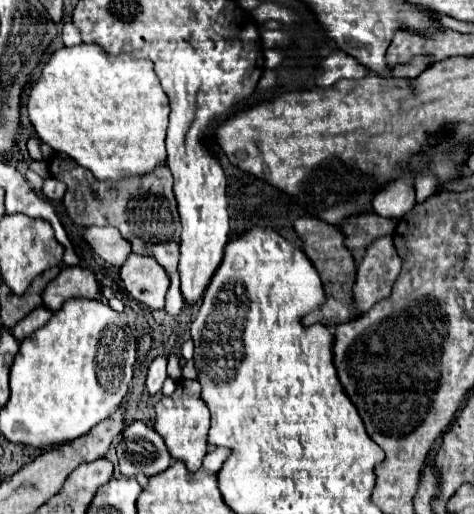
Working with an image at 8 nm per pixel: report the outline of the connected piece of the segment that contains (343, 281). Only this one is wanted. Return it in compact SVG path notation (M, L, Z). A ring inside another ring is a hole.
M298 218L294 222L294 232L302 240L304 254L308 254L312 266L316 268L316 272L318 272L318 276L322 280L324 292L326 292L326 300L320 306L320 310L314 310L314 312L304 316L301 320L302 324L310 326L314 322L320 322L324 326L336 326L336 324L342 324L342 322L350 320L352 318L352 298L350 298L350 292L352 292L352 286L354 286L356 266L354 266L352 252L344 246L342 232L336 226L326 224L322 220L316 220L316 218Z

